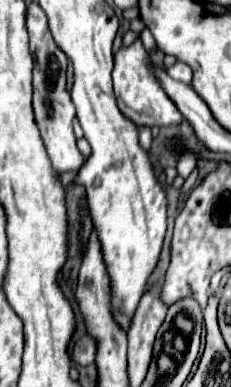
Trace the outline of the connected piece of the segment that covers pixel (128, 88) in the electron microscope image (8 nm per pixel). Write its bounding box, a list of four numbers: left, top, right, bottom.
[114,40,182,126]

